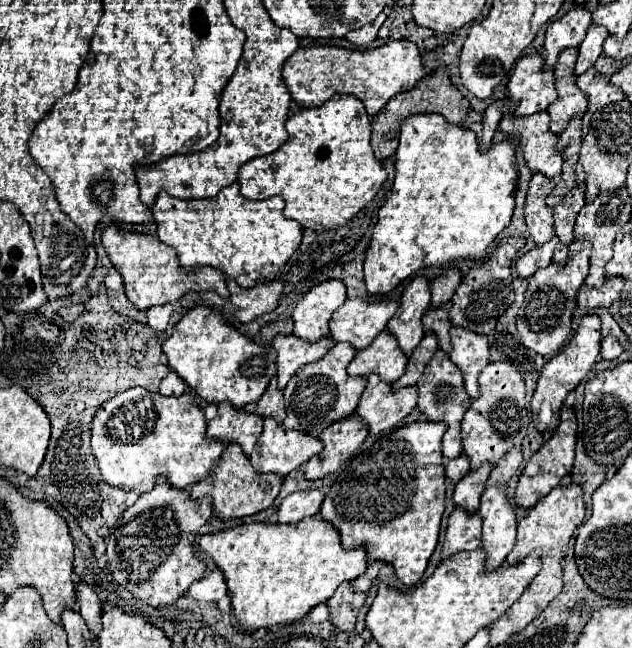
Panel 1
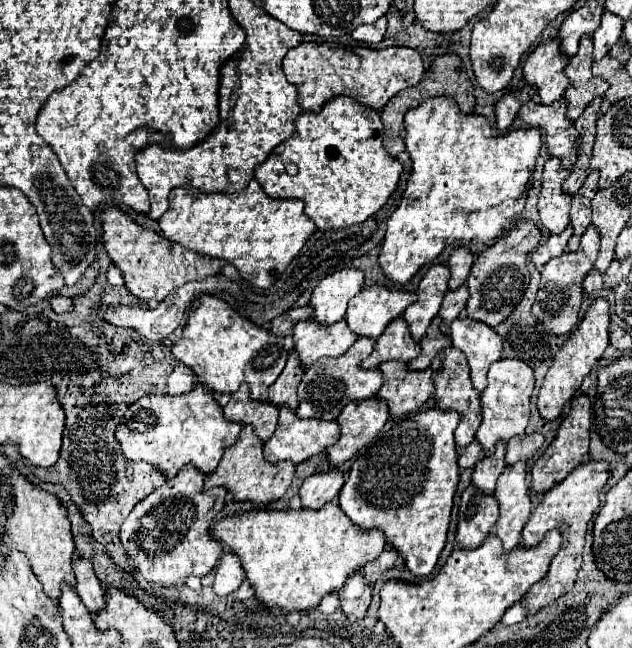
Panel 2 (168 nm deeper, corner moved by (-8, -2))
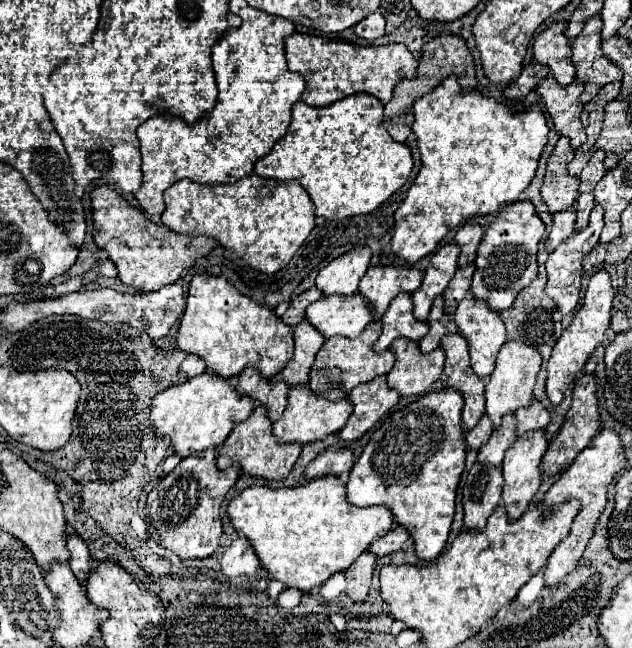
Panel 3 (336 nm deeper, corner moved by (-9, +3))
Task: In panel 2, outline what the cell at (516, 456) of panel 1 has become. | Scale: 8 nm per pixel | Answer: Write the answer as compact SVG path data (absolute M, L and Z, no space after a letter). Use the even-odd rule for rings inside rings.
M529 432L523 434L519 438L511 438L511 442L507 442L507 454L505 454L505 462L515 464L515 462L527 462L535 456L535 452L541 448L543 444L543 436Z

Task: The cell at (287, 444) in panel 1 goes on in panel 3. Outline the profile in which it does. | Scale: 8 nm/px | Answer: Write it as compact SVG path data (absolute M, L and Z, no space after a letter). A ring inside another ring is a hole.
M294 385L288 395L286 411L274 423L274 435L282 443L290 441L296 441L300 445L314 443L328 437L330 433L338 433L346 425L350 415L352 415L352 403L348 401L348 397L344 397L344 401L328 401L326 397L322 399L320 395L312 393L310 385Z

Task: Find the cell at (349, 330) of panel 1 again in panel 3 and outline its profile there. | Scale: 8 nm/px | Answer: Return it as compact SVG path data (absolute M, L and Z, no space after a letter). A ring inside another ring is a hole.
M378 265L370 267L360 281L360 295L368 299L374 309L374 319L380 319L390 301L406 291L414 293L424 279L424 271L402 265Z

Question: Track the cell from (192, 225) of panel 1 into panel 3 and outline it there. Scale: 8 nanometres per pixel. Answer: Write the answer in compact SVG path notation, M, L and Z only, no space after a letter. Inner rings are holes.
M256 173L236 181L234 185L200 185L190 179L182 179L164 191L164 203L166 209L162 213L162 225L182 235L214 237L222 247L238 253L250 267L266 275L272 275L288 265L298 247L314 229L314 203L300 183L262 179Z

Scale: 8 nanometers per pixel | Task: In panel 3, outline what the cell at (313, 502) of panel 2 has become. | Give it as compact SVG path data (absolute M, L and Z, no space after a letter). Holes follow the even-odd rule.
M328 447L306 467L306 481L322 475L346 477L354 465L354 453L348 447Z

